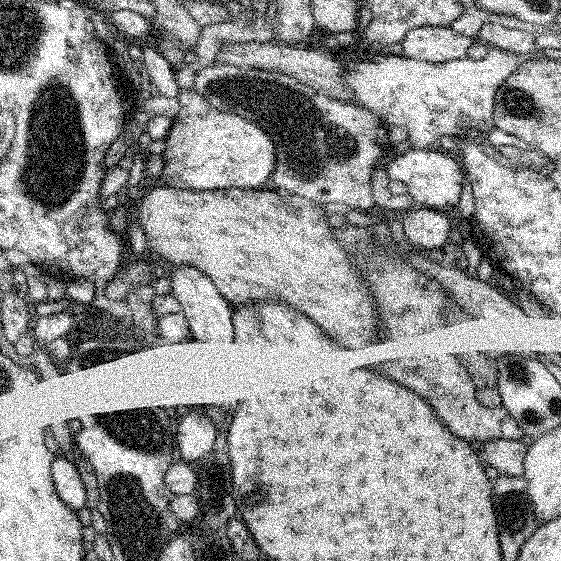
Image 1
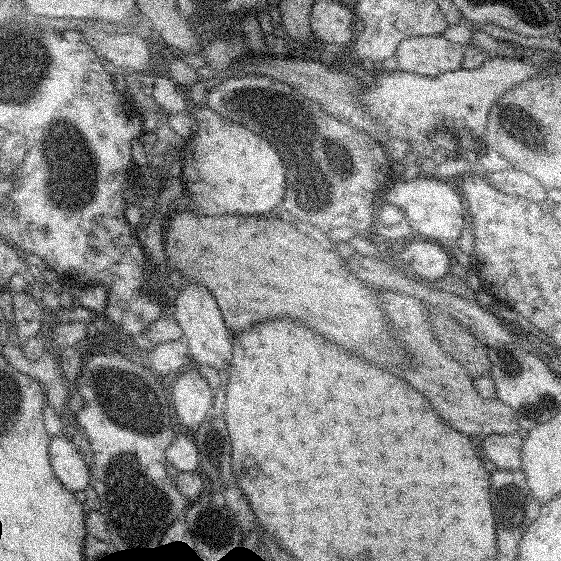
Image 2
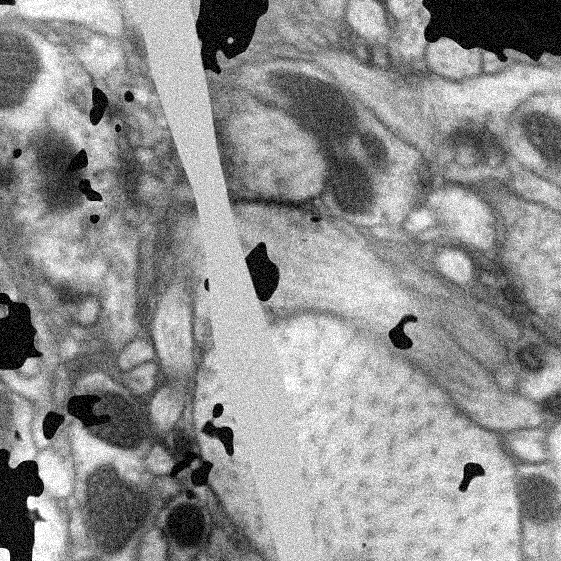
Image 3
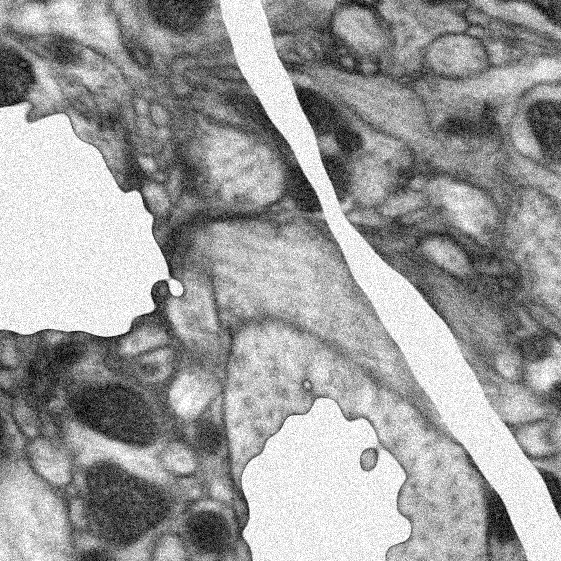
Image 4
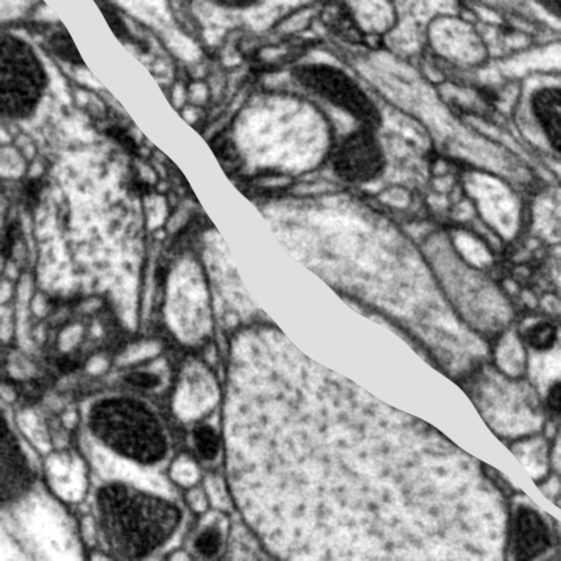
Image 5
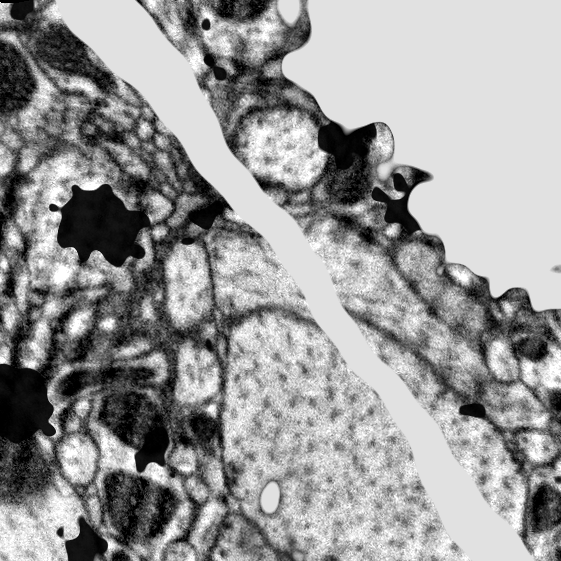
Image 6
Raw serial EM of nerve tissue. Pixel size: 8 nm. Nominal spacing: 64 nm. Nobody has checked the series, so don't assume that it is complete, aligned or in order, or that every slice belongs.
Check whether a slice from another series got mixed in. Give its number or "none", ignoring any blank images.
none

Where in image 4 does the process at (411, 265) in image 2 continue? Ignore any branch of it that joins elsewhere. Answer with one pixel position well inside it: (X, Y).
(443, 252)

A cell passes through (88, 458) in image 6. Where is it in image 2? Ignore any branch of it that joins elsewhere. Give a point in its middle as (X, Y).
(70, 465)

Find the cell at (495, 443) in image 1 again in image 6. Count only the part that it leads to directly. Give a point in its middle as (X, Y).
(540, 447)

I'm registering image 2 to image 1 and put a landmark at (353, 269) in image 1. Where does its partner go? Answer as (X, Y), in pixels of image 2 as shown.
(350, 287)

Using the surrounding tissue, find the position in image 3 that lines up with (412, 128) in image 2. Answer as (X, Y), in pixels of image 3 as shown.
(439, 130)

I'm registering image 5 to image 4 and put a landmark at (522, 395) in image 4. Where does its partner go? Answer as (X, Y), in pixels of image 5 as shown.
(517, 398)

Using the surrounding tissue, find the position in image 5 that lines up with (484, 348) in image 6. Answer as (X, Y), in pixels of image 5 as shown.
(498, 334)

